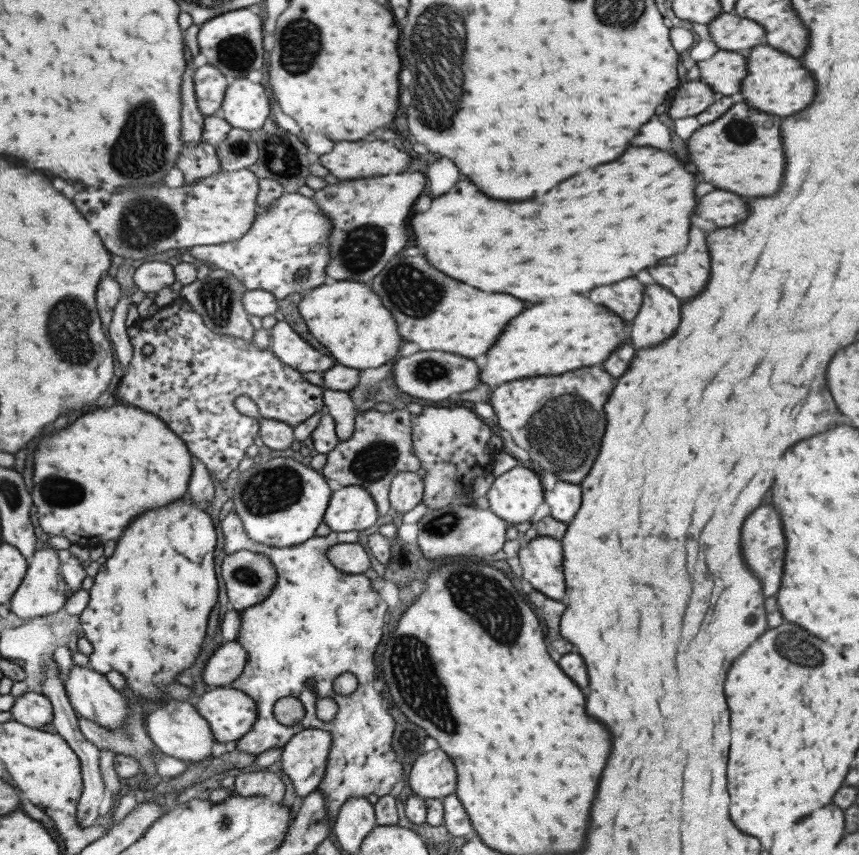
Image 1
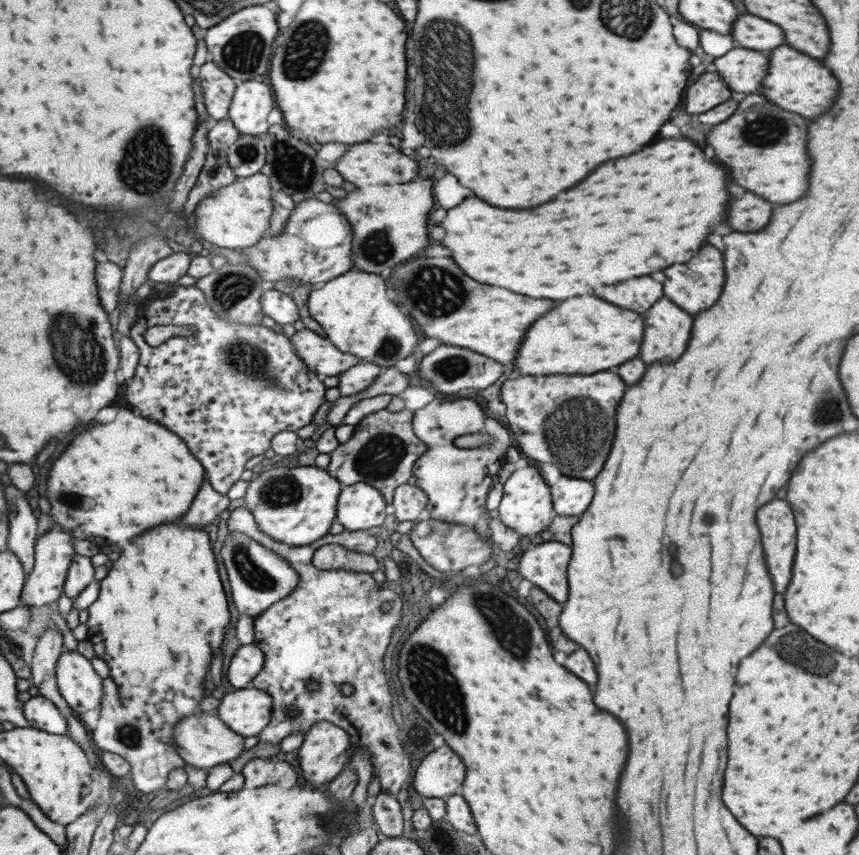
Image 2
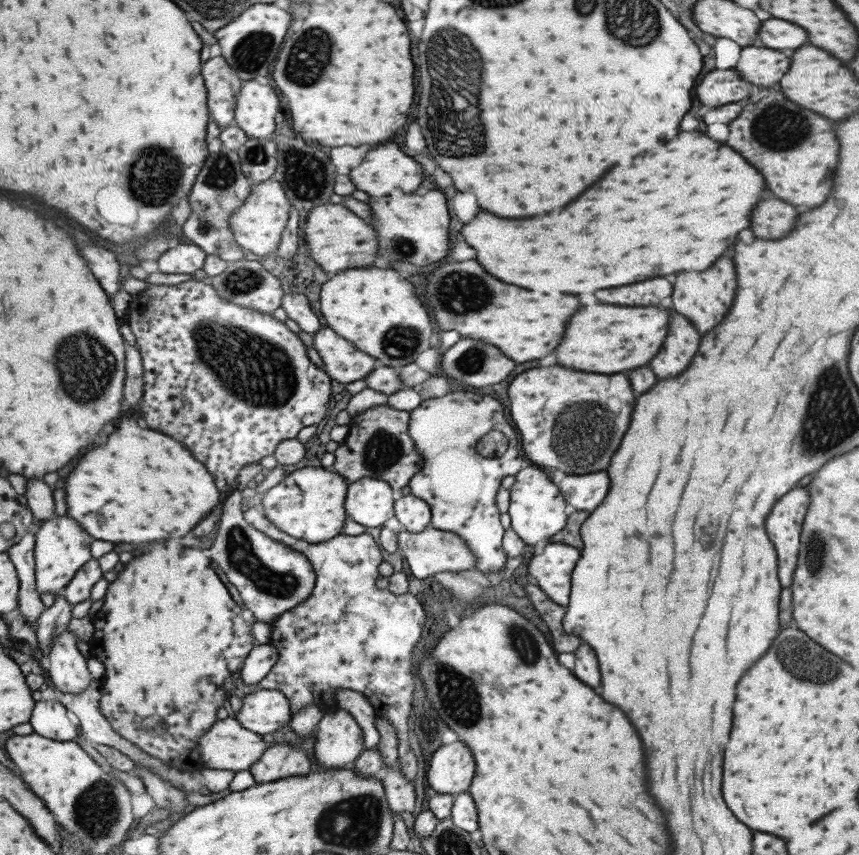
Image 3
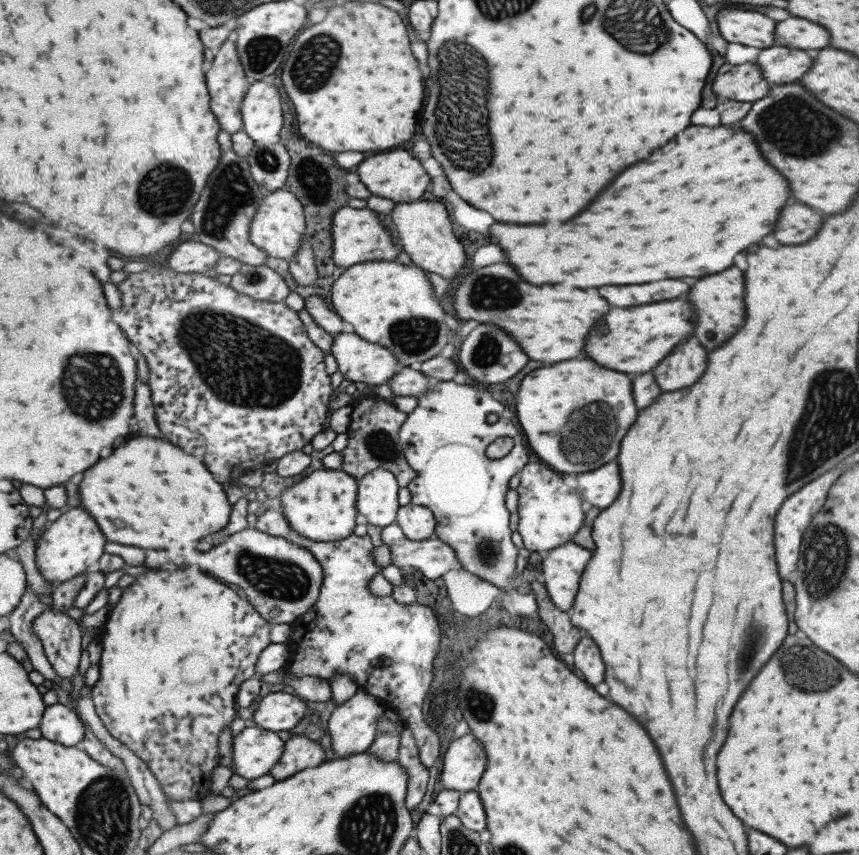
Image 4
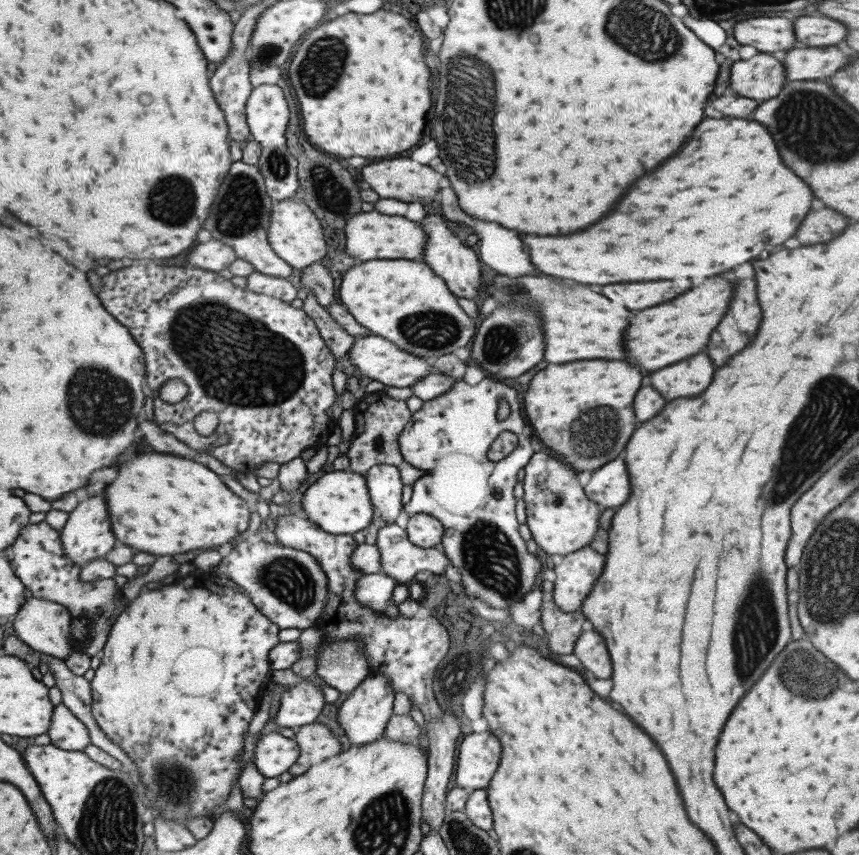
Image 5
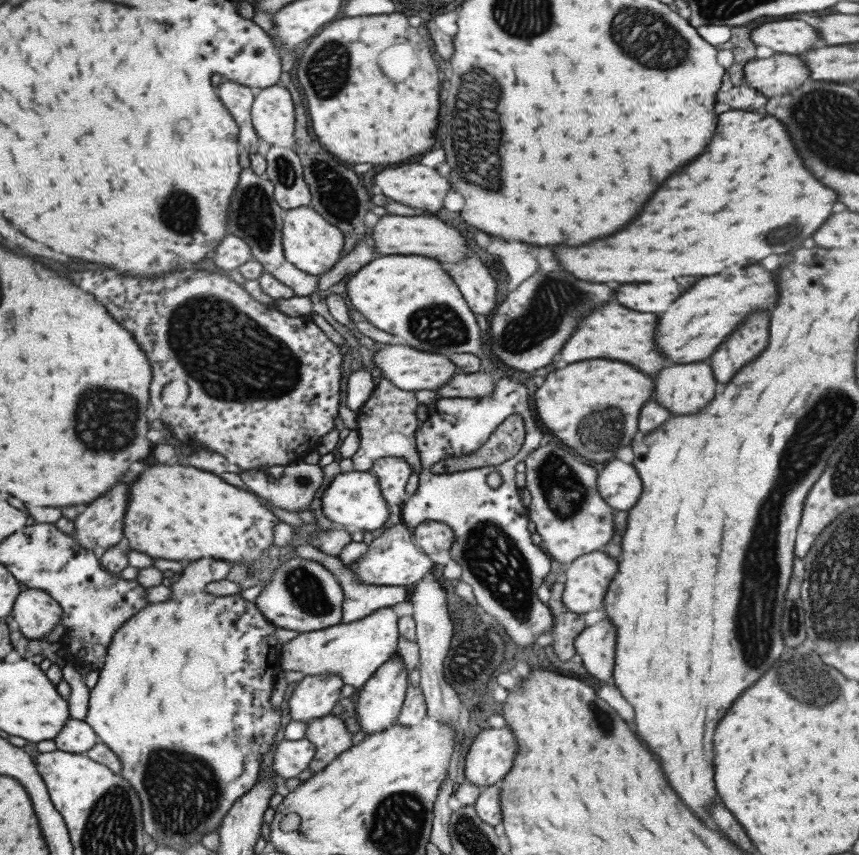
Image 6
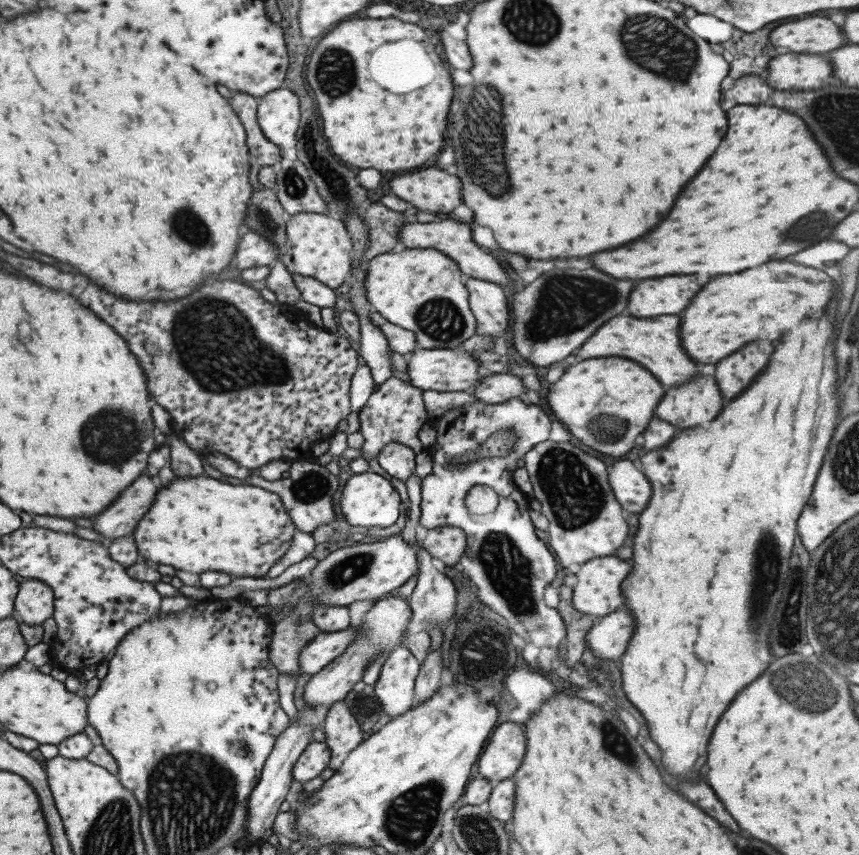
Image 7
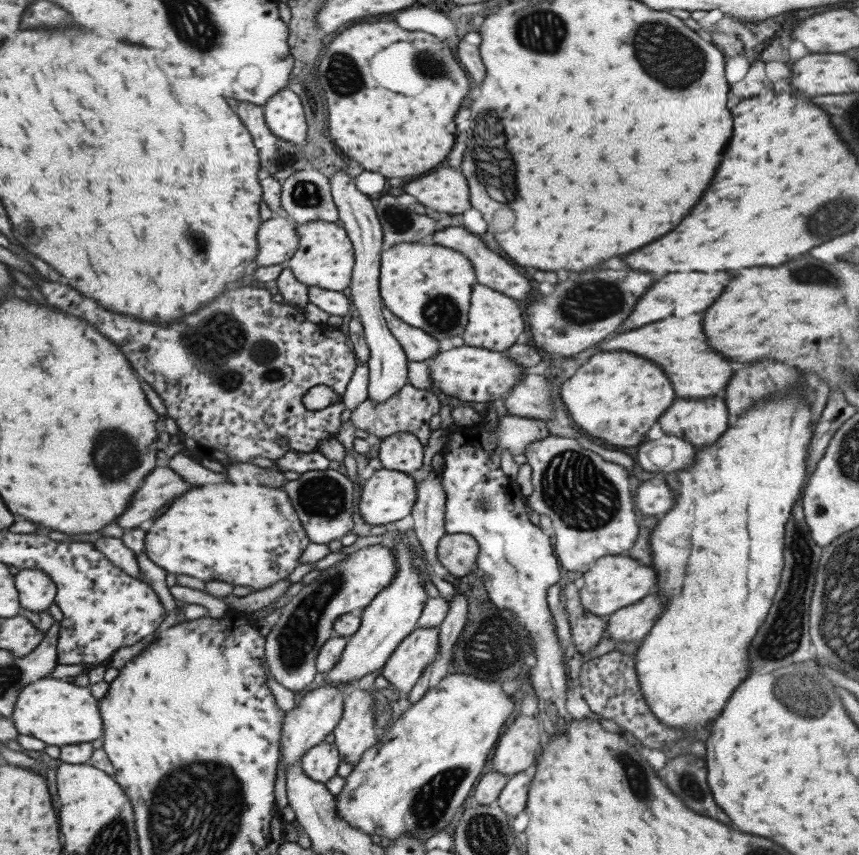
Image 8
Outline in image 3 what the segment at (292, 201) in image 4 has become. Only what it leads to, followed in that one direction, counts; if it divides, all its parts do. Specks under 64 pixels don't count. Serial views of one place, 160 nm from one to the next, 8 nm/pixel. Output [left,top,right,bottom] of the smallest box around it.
[228,177,290,256]

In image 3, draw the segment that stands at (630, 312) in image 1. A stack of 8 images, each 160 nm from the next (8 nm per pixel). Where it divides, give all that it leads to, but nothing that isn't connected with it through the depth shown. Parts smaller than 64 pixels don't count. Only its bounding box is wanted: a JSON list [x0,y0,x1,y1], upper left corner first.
[595,278,671,306]

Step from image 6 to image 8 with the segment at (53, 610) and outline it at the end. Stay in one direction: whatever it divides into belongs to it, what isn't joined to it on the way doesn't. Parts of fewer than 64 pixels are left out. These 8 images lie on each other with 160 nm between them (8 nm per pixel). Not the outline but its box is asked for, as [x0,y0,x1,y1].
[15,568,58,612]

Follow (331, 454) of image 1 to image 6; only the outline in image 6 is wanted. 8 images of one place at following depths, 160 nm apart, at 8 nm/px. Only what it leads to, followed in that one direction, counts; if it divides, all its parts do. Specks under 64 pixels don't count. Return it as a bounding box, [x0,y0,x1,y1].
[350,379,422,472]

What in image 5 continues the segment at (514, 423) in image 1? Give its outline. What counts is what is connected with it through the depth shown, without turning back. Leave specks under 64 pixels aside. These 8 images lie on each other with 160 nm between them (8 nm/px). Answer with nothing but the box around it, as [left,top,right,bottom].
[523,360,639,472]

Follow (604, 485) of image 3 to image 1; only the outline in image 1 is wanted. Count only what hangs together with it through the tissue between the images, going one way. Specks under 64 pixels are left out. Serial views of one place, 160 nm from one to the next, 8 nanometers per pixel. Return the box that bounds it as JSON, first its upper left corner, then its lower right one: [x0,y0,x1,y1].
[542,481,581,523]

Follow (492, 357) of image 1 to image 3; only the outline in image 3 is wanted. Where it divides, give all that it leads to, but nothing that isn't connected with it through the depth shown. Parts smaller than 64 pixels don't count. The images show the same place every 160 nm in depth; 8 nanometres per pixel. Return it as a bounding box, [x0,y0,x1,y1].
[553,304,667,374]

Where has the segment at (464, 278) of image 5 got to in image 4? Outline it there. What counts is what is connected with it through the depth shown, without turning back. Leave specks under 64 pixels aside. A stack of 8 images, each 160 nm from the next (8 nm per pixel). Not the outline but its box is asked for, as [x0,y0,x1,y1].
[390,202,469,280]

